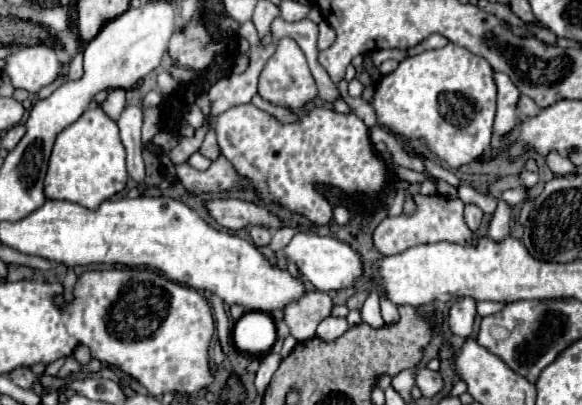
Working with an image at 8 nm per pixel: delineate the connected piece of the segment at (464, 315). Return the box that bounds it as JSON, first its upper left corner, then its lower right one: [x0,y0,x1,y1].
[449,298,477,338]

